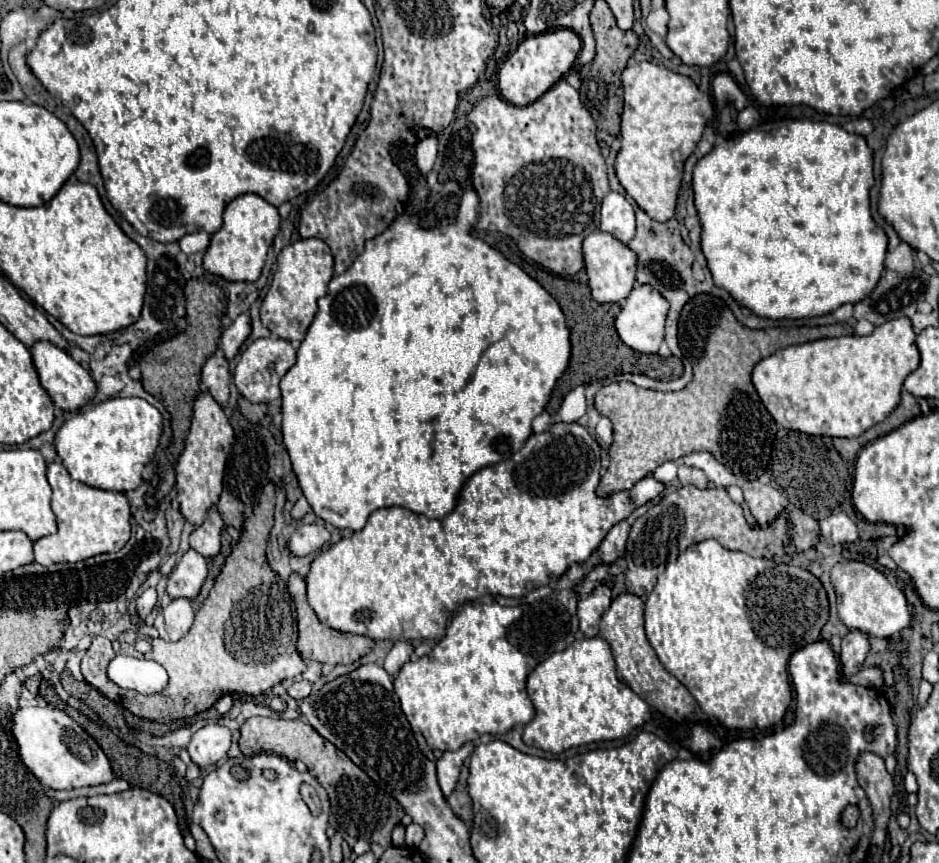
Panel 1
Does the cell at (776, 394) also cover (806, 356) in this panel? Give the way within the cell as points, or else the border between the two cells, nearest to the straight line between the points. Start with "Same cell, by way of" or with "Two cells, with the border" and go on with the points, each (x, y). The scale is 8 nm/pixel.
Same cell, by way of (800, 378)

